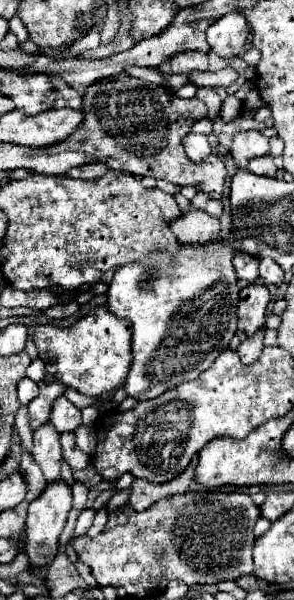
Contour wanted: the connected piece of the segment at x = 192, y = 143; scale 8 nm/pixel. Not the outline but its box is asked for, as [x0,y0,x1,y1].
[181,134,211,162]

